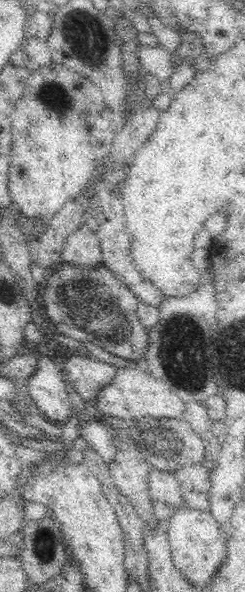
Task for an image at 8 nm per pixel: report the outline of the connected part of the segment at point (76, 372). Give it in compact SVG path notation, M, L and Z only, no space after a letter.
M91 355L69 356L61 365L67 385L72 386L86 403L93 403L99 391L116 375L117 367Z

